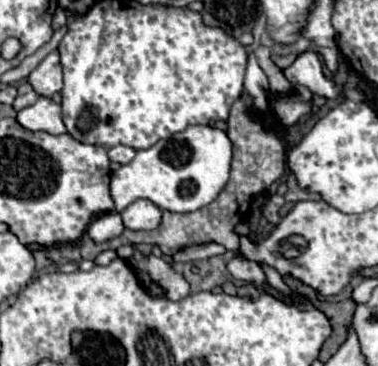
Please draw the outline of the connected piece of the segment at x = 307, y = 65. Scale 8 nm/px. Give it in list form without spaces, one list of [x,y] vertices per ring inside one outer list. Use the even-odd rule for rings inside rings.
[[[305,51],[283,73],[291,83],[299,83],[299,85],[307,87],[313,95],[319,95],[319,97],[325,97],[325,99],[337,99],[343,93],[341,87],[333,79],[325,77],[319,57],[315,53],[311,53],[311,51]]]

